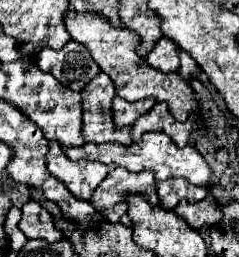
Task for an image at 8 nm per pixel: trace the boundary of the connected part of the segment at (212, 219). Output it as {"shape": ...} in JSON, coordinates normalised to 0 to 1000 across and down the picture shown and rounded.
{"shape":[[[870,763],[845,786],[812,786],[812,794],[762,778],[728,809],[728,825],[820,895],[837,895],[845,879],[895,879],[929,856],[929,809],[895,763]]]}

